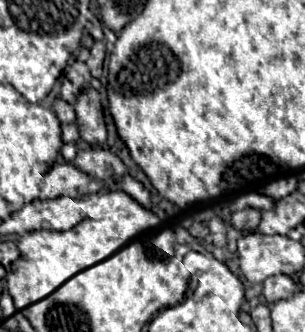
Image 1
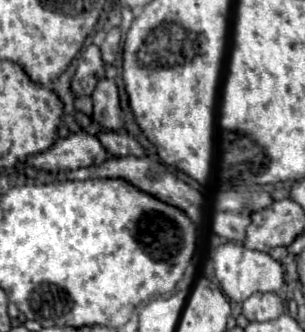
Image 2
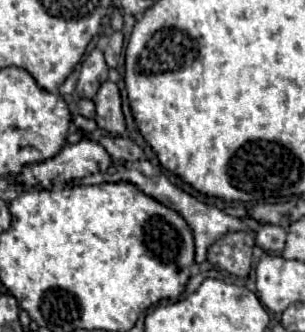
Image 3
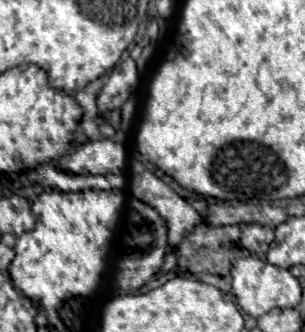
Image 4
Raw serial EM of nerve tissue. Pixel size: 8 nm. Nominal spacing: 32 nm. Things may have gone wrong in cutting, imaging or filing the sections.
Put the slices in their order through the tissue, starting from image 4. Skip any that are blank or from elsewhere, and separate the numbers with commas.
4, 2, 3, 1

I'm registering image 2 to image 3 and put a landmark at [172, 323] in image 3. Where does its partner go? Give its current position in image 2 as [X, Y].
[163, 318]

